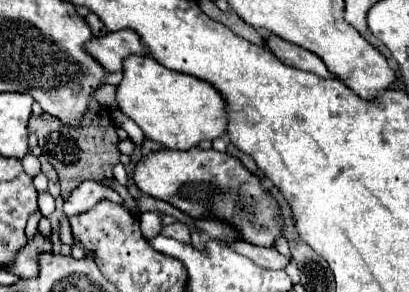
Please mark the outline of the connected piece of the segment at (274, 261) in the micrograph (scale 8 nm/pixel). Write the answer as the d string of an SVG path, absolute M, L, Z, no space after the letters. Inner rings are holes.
M234 242L230 244L230 248L234 248L236 252L248 256L254 264L262 266L262 268L270 268L270 270L284 270L290 264L288 256L282 256L276 248L258 248L254 244L248 242Z

